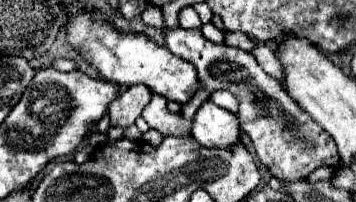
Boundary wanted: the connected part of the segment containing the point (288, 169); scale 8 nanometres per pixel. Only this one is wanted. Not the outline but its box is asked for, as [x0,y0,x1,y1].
[165,30,337,182]

